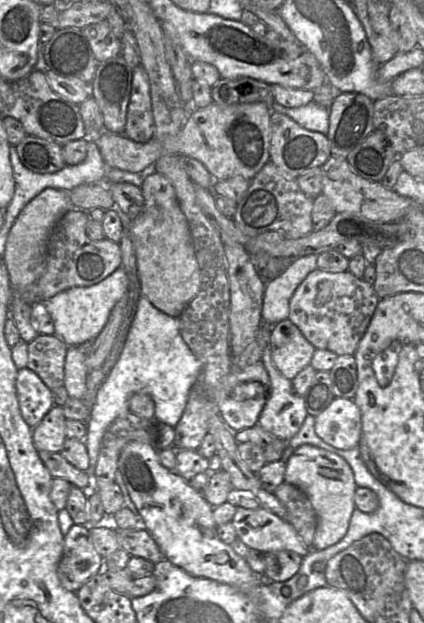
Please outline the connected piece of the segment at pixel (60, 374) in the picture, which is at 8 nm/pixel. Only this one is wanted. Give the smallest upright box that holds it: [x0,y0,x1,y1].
[27,334,68,391]

